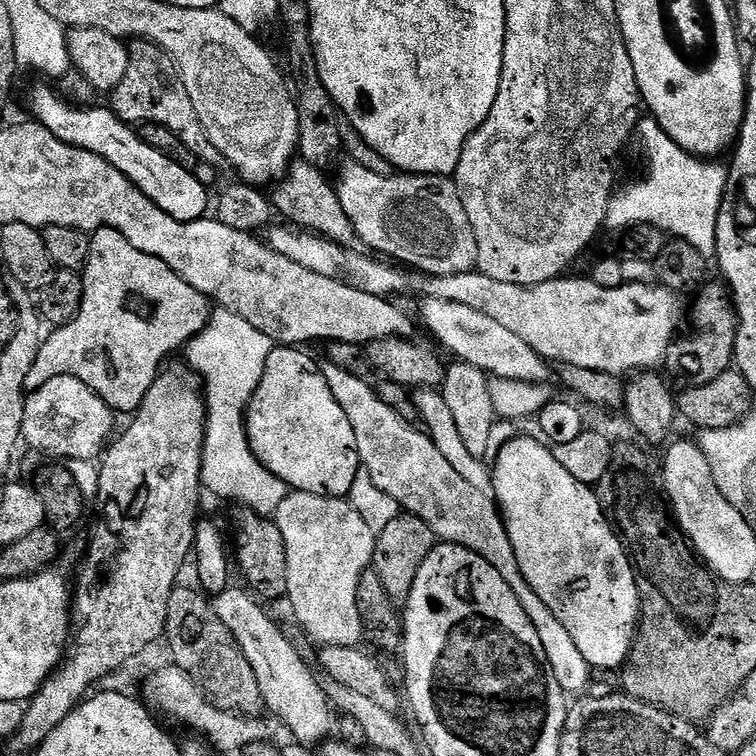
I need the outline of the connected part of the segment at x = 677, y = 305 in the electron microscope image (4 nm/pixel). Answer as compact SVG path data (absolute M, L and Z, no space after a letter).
M295 226L274 227L267 229L267 244L282 254L282 258L290 258L290 262L314 270L314 274L346 280L358 290L366 290L366 294L375 296L400 298L396 296L412 291L416 298L442 298L442 302L470 306L470 310L478 310L478 314L487 314L494 318L494 322L506 326L506 330L522 338L526 346L556 366L583 366L585 370L602 370L602 374L621 378L659 369L667 361L668 349L681 331L680 323L686 320L686 304L684 308L680 301L683 299L656 282L626 282L617 288L603 288L591 278L561 278L522 286L486 278L478 270L449 276L426 276L372 254L351 252L315 232Z

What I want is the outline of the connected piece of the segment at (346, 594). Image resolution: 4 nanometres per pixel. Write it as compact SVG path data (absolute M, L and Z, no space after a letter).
M295 490L289 491L285 501L278 506L274 519L278 530L282 530L284 541L286 542L286 566L288 567L288 595L286 600L287 603L292 603L292 612L296 615L297 622L304 627L304 632L310 639L317 640L317 645L357 647L364 640L364 627L362 626L360 611L358 610L358 584L362 574L372 568L372 555L376 549L377 533L372 532L370 526L366 526L366 522L362 522L362 514L358 514L358 510L354 510L354 506L349 504L347 499L306 494Z

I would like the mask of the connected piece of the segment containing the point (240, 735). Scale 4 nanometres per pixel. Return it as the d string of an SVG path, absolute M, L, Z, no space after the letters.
M175 666L158 669L145 682L144 696L147 707L153 713L161 717L162 715L169 716L170 719L177 720L178 723L185 724L188 728L193 728L196 731L193 733L207 740L217 753L240 752L248 747L251 749L267 741L264 739L272 732L271 726L260 716L245 716L238 712L228 712L225 708L219 708L218 705L213 704L208 695L204 693L204 689L196 683L194 678L190 678L190 674L186 674L186 670Z

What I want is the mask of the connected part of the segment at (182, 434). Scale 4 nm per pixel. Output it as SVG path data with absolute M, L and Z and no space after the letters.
M169 363L160 377L146 390L142 406L131 413L128 429L103 453L100 476L96 480L100 517L92 528L88 557L80 572L80 585L74 588L72 628L74 639L59 668L48 677L36 695L27 701L21 728L10 740L20 752L31 753L64 721L97 687L99 680L124 668L135 656L140 656L156 639L165 635L166 614L170 594L178 586L176 580L184 563L189 563L195 546L195 534L200 512L203 448L208 405L202 391L202 381L187 363Z

